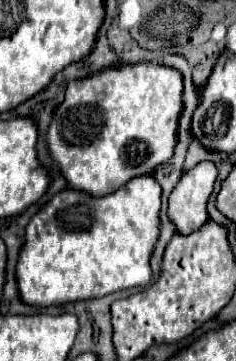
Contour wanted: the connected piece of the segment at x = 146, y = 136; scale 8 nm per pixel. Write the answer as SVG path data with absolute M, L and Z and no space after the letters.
M161 64L111 66L89 78L71 80L65 100L57 106L47 130L47 150L57 162L67 184L89 196L107 196L135 176L151 174L155 166L167 162L175 148L175 128L183 108L183 78L175 68Z

